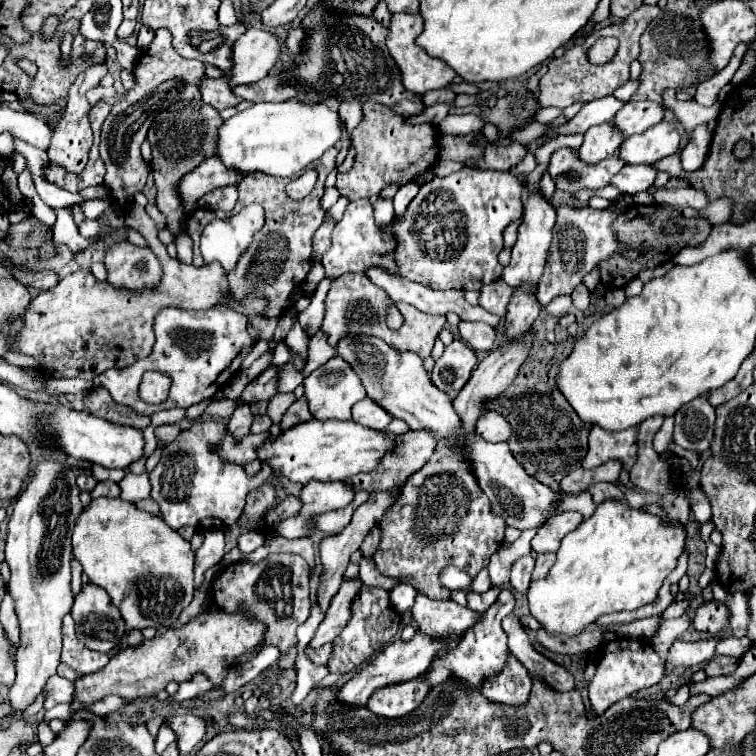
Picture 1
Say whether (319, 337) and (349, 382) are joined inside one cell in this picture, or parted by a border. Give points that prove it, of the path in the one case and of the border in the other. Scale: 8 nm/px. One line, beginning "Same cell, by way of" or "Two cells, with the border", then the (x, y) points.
Two cells, with the border (306, 375), (310, 375), (314, 370), (328, 362), (333, 355), (336, 355)

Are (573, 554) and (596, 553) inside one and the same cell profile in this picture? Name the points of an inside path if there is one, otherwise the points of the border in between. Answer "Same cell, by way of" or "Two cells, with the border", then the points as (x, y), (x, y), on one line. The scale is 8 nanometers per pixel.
Same cell, by way of (585, 552)

